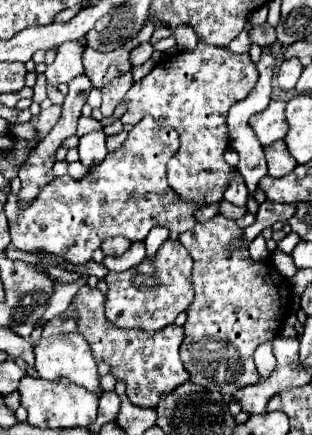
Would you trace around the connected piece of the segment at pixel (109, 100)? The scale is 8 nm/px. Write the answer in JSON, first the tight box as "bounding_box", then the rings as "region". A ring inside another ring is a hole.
{"bounding_box":[100,70,134,116],"region":[[[130,70],[126,74],[118,76],[116,80],[112,80],[112,84],[102,90],[102,106],[100,106],[100,110],[102,110],[104,116],[110,116],[114,112],[116,104],[126,96],[126,92],[130,90],[132,84],[134,84],[134,80],[132,80],[132,70]]]}

